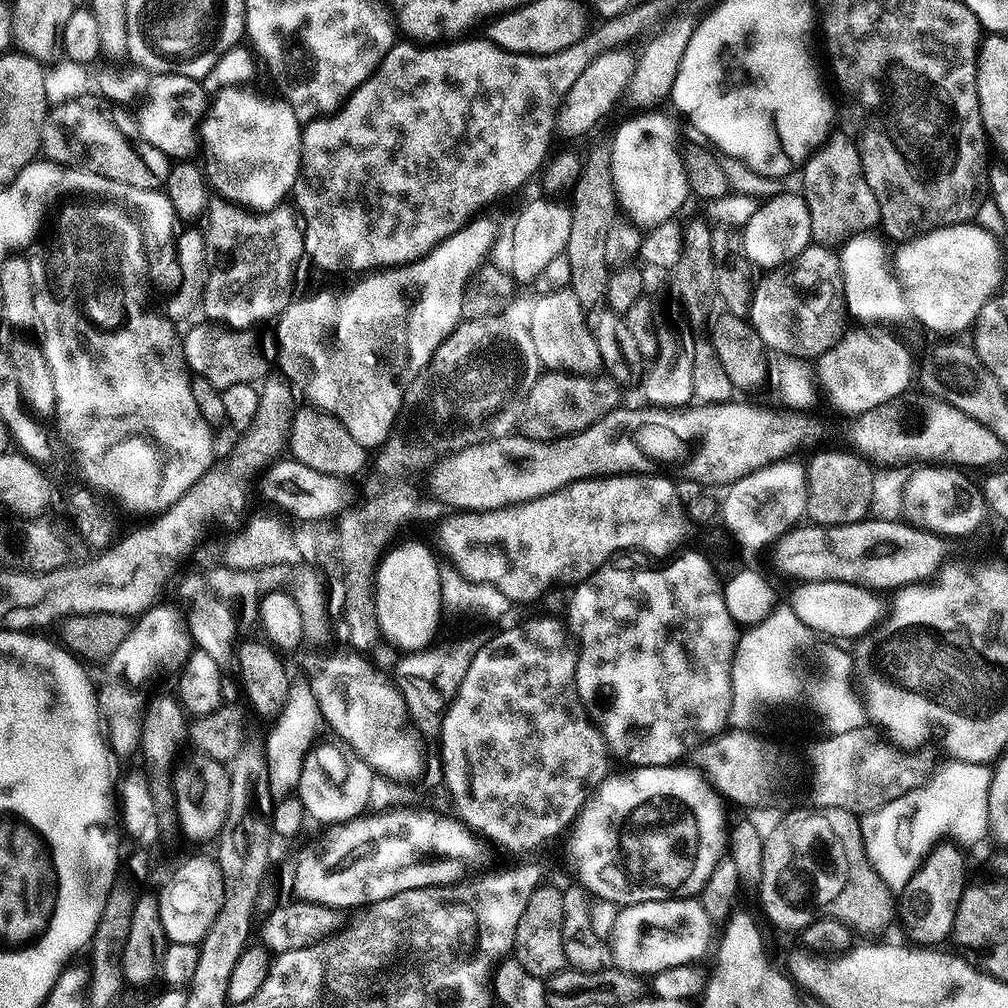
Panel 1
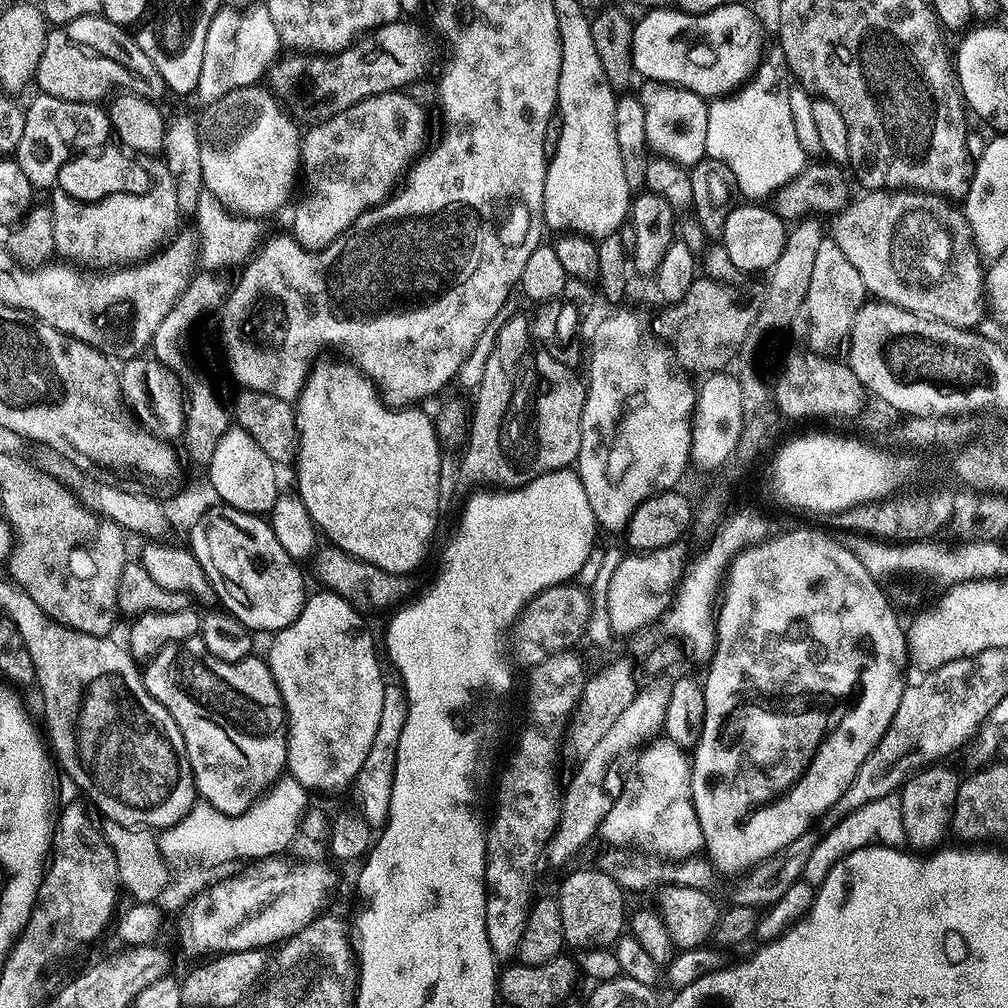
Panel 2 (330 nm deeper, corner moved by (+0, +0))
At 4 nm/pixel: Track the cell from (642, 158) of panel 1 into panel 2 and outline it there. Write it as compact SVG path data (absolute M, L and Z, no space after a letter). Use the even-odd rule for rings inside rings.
M648 82L638 92L646 110L646 142L656 156L664 156L685 166L696 164L706 156L706 122L709 101L674 84Z

